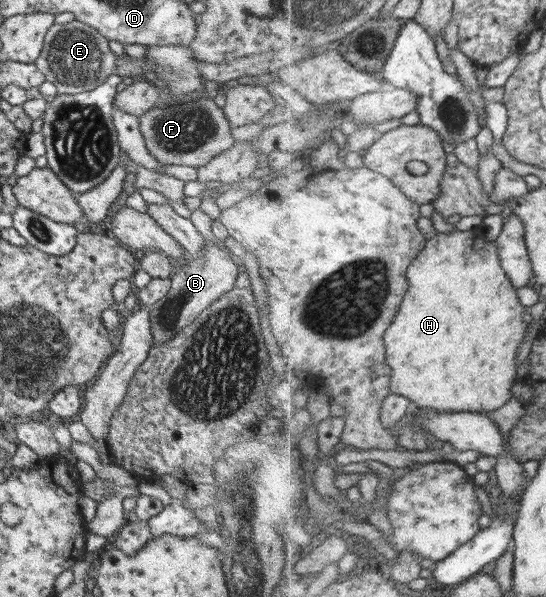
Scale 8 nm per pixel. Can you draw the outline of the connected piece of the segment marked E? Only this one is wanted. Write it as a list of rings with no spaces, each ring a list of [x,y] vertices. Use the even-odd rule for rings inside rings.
[[[72,21],[64,24],[52,24],[43,37],[43,49],[33,64],[43,74],[45,81],[53,84],[56,94],[81,94],[94,90],[111,77],[115,69],[116,56],[108,48],[108,40],[97,30]]]

